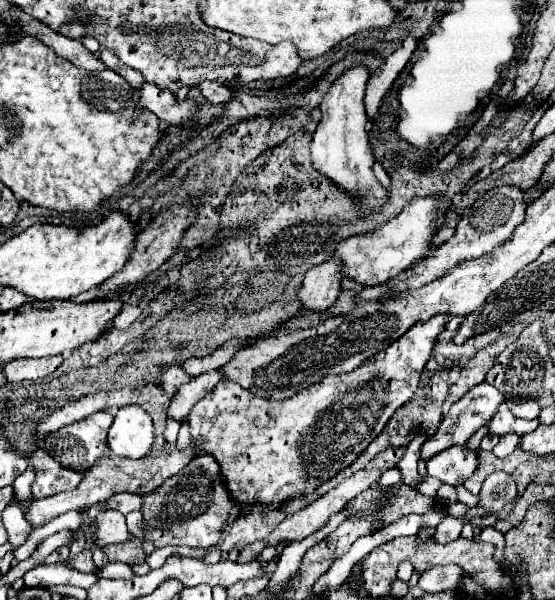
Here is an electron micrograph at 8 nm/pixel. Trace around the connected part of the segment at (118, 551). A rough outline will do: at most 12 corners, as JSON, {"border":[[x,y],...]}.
{"border":[[130,537],[122,545],[102,549],[110,561],[142,563],[142,541]]}

